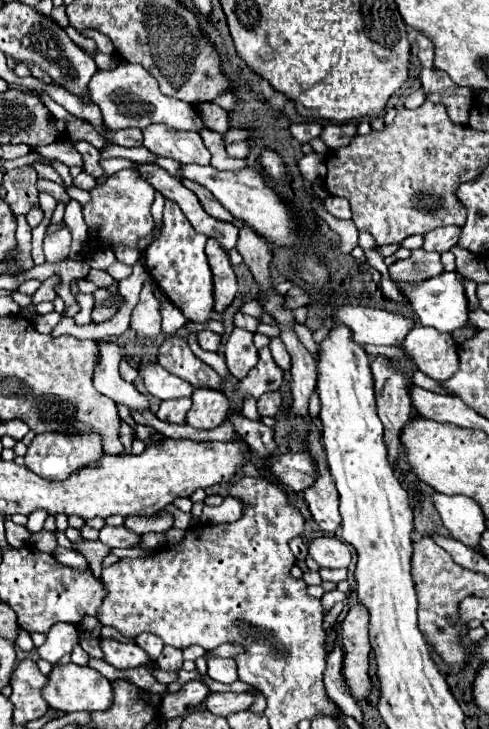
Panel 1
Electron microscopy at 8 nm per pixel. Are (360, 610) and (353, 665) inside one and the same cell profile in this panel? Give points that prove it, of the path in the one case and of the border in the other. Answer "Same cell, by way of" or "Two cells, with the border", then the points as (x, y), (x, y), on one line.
Same cell, by way of (357, 650)

